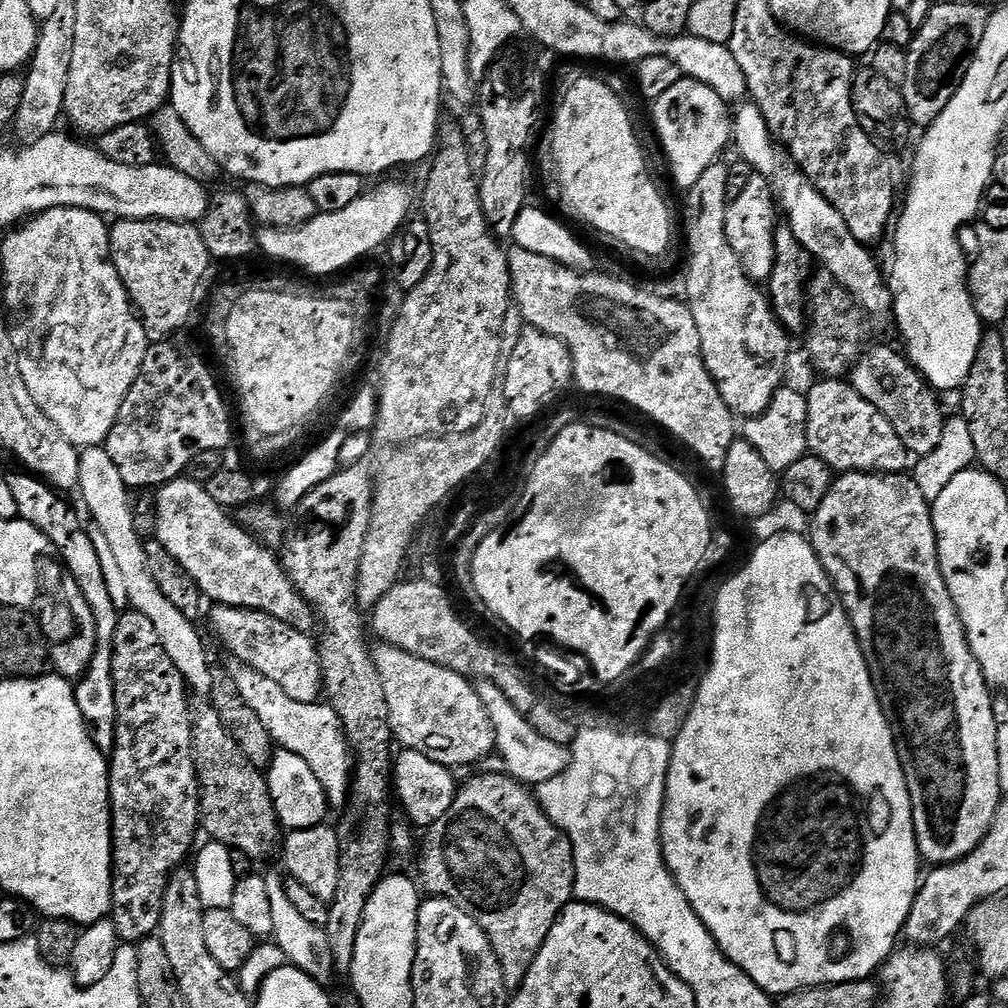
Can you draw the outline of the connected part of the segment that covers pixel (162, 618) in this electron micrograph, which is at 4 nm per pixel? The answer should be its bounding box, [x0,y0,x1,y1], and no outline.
[78,448,214,698]

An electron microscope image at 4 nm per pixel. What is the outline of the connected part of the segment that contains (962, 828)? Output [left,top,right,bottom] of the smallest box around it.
[810,471,1002,866]

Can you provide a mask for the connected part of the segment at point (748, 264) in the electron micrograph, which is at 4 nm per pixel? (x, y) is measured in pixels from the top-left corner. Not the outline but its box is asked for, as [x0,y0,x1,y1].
[726,174,778,282]

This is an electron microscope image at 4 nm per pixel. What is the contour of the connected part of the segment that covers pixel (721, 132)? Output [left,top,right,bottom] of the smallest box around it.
[652,78,734,190]

